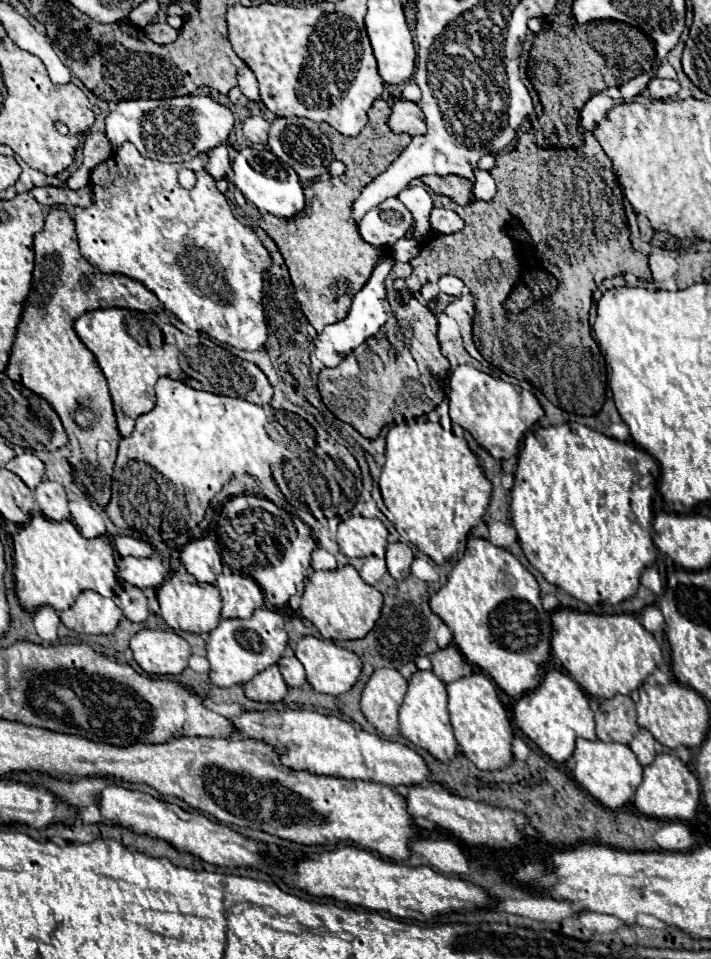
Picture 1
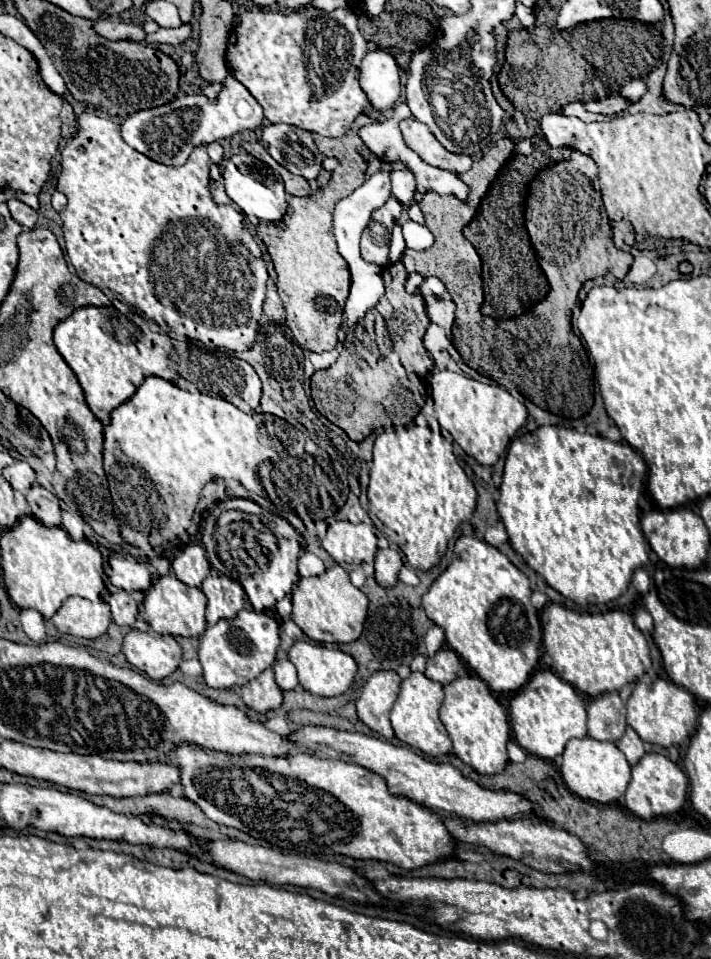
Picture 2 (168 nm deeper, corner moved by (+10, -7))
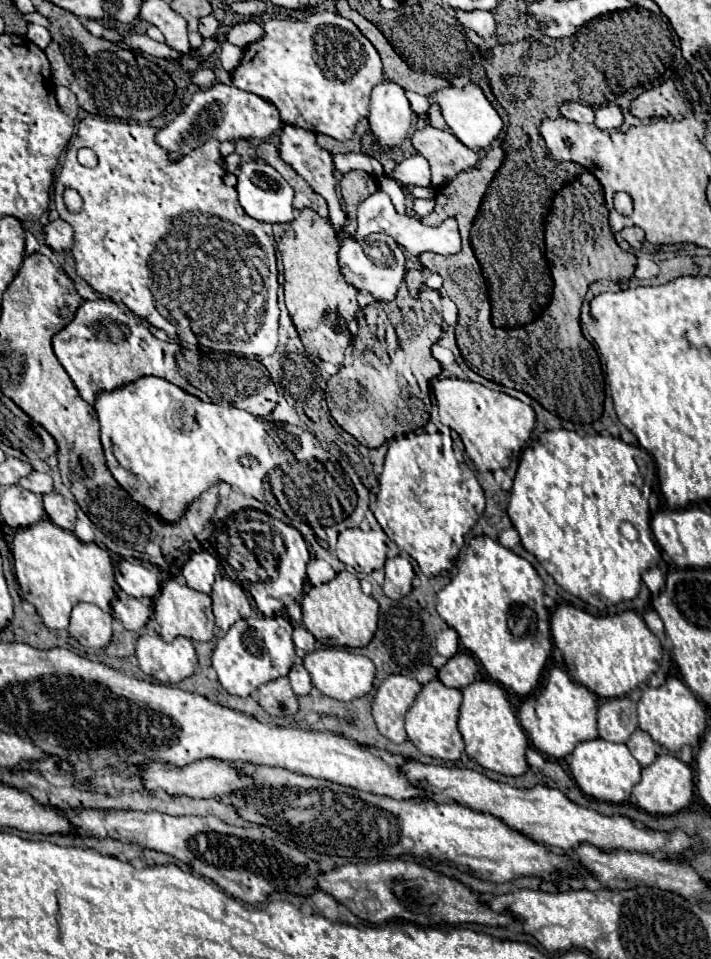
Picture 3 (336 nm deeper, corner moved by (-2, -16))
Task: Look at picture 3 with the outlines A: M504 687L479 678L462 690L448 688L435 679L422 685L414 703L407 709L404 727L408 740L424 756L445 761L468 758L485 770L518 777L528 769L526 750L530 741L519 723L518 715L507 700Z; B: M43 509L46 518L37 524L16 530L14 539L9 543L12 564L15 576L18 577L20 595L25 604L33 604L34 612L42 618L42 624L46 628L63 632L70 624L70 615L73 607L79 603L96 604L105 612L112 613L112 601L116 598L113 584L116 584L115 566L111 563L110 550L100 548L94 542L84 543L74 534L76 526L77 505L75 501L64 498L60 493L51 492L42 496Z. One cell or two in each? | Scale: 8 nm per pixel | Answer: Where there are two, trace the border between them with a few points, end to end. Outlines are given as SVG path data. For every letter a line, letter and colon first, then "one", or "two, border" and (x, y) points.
A: two, border (461, 690), (457, 729), (463, 741), (463, 752), (465, 755)
B: two, border (46, 518), (64, 529), (73, 531)

